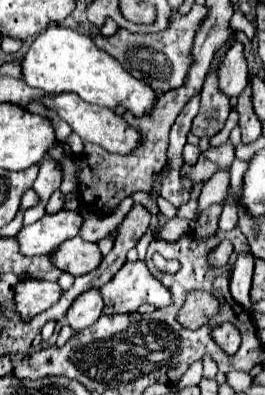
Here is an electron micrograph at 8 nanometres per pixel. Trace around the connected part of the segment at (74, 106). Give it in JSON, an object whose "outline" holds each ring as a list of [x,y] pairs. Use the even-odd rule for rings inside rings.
{"outline":[[[60,94],[54,98],[44,98],[44,104],[58,112],[58,116],[62,120],[66,120],[70,124],[70,128],[84,140],[84,142],[94,142],[98,146],[102,146],[104,150],[112,152],[112,154],[130,154],[134,152],[140,142],[142,142],[142,134],[140,130],[132,128],[122,116],[118,116],[114,110],[108,108],[100,108],[100,106],[90,106],[84,104],[84,100],[80,100],[80,96],[72,96],[72,94]]]}

